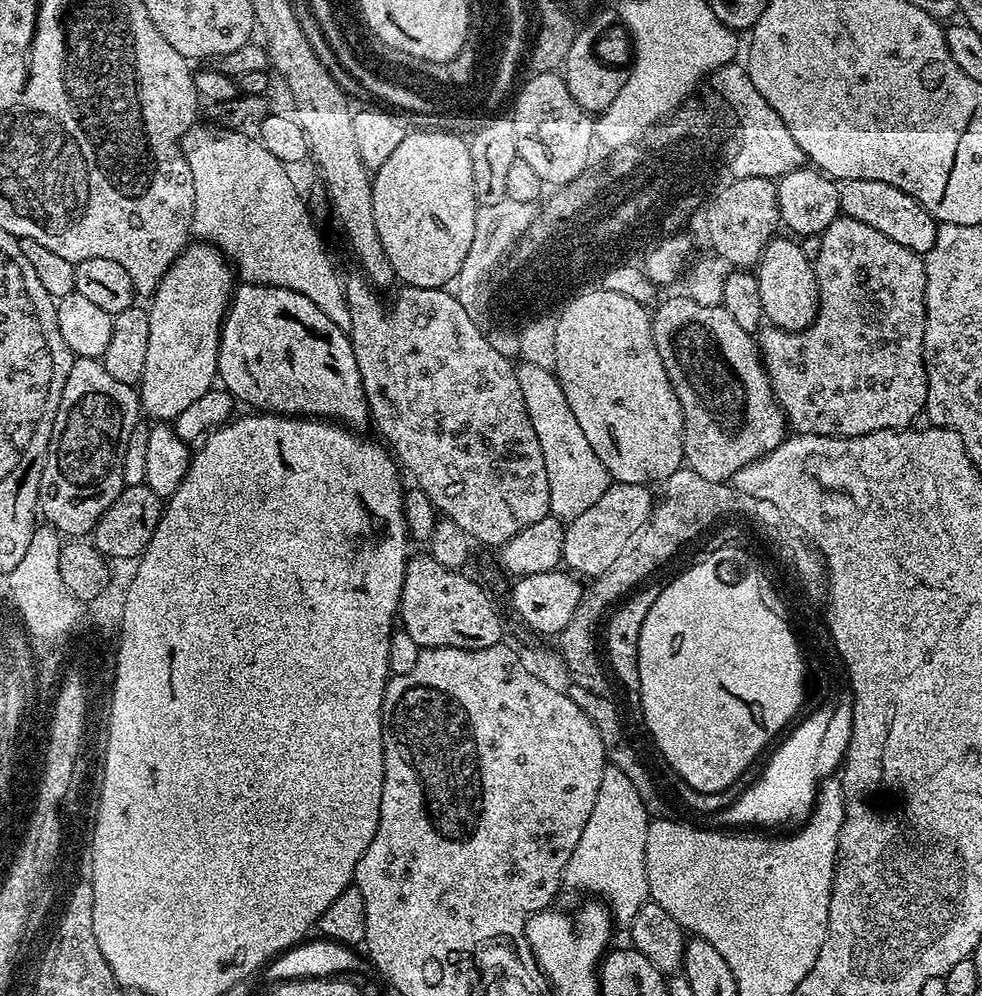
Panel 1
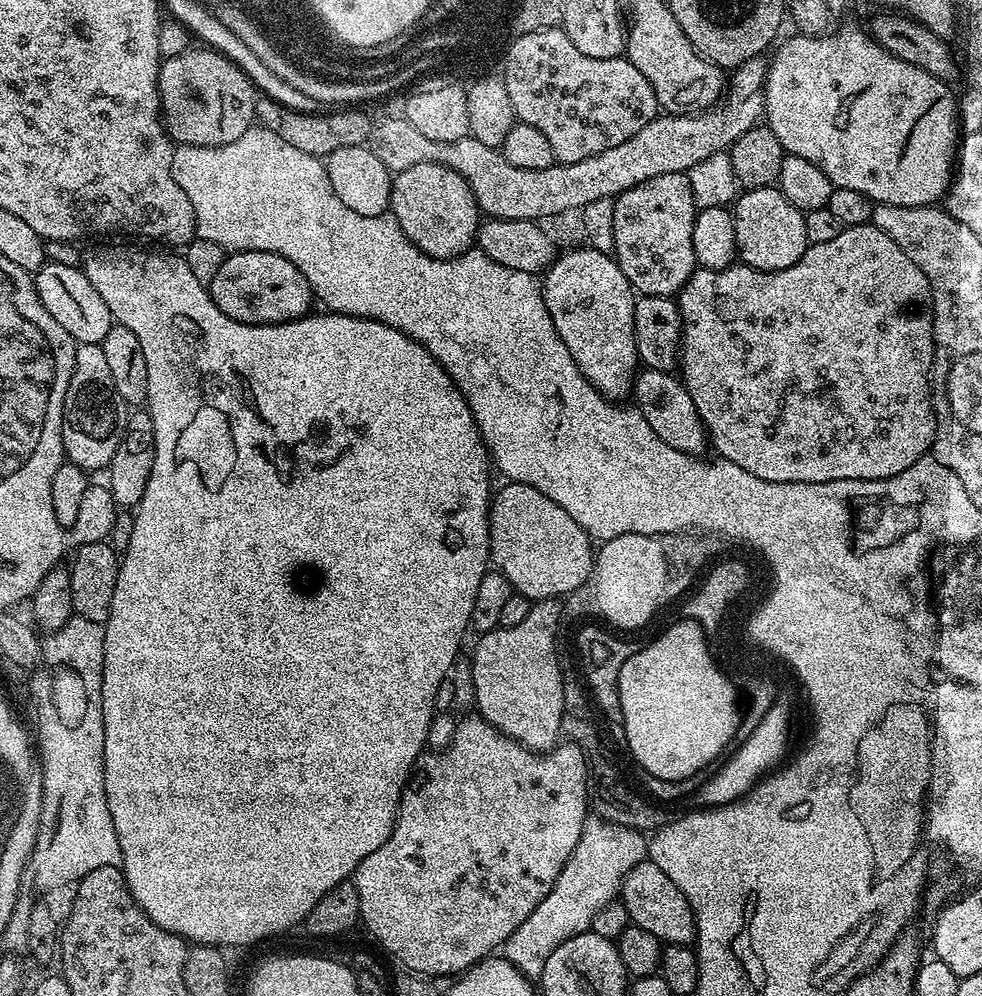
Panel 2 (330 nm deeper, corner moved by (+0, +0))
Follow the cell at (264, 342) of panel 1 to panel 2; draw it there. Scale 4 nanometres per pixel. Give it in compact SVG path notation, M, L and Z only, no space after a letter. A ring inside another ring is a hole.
M262 250L234 252L223 258L212 276L212 284L210 280L212 300L222 314L247 324L281 324L309 315L308 307L314 304L314 297L294 262Z

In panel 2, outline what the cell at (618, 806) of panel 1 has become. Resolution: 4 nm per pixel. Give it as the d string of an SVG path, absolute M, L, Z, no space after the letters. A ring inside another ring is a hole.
M599 814L589 815L582 826L578 846L574 846L574 854L570 854L558 881L530 917L502 945L503 957L524 976L531 980L539 979L546 958L562 942L591 929L594 914L619 897L626 874L630 874L638 862L646 859L647 854L645 833L605 820Z

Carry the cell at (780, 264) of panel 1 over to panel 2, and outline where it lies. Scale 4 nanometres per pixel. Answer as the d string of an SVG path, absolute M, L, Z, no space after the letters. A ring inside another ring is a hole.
M776 186L750 188L743 195L734 204L736 251L739 259L760 272L786 270L786 266L794 266L794 262L802 258L809 245L805 213L797 210Z

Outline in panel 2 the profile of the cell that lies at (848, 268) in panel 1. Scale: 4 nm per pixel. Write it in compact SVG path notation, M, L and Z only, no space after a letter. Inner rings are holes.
M871 222L844 226L830 242L809 244L802 258L798 258L794 266L786 266L786 270L760 272L743 262L717 272L697 267L678 293L678 303L682 321L678 364L681 369L684 367L683 382L719 459L734 462L734 466L742 466L742 470L750 470L750 474L766 478L766 482L825 484L839 480L894 478L929 455L936 436L936 411L932 409L932 355L936 352L932 337L932 288L926 274L910 262L906 250L902 250L890 234L878 230L878 226Z

